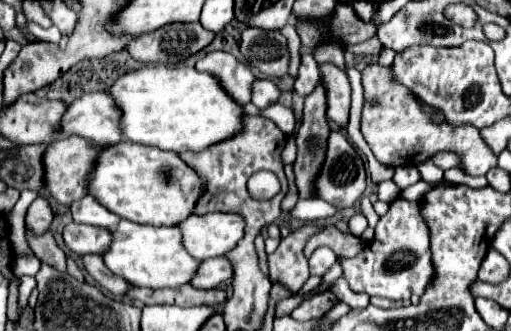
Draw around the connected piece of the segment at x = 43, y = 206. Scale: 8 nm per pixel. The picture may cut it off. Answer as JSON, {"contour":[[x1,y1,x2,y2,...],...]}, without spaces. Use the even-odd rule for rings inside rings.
{"contour":[[37,197,27,211,25,223,27,223,29,229,33,229,33,233,43,233,45,229,49,229,51,219,53,219,53,211,51,211,49,199,47,197]]}

